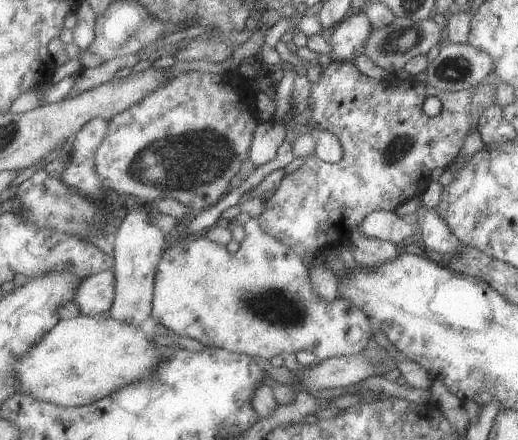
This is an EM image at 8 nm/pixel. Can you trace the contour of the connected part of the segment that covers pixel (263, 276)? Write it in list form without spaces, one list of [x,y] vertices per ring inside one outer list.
[[[251,218],[245,225],[246,238],[242,241],[241,251],[239,253],[231,253],[227,246],[221,243],[215,243],[207,237],[187,237],[179,238],[173,242],[173,247],[166,249],[163,255],[163,262],[159,267],[158,280],[156,283],[156,297],[154,301],[154,320],[157,323],[161,323],[170,331],[177,333],[179,336],[185,336],[193,338],[203,343],[205,347],[223,348],[231,352],[239,352],[247,354],[249,356],[259,356],[264,359],[273,359],[278,355],[283,354],[297,354],[299,351],[305,349],[316,355],[319,361],[325,361],[325,359],[333,359],[333,357],[351,356],[355,354],[361,354],[371,345],[371,341],[374,340],[373,335],[373,323],[371,323],[371,317],[367,315],[365,309],[357,307],[353,301],[349,299],[337,299],[337,301],[325,301],[323,297],[317,295],[317,289],[315,289],[315,283],[313,283],[311,269],[305,265],[301,255],[293,249],[293,247],[286,245],[283,241],[280,241],[277,237],[271,236],[263,229],[259,218]]]

